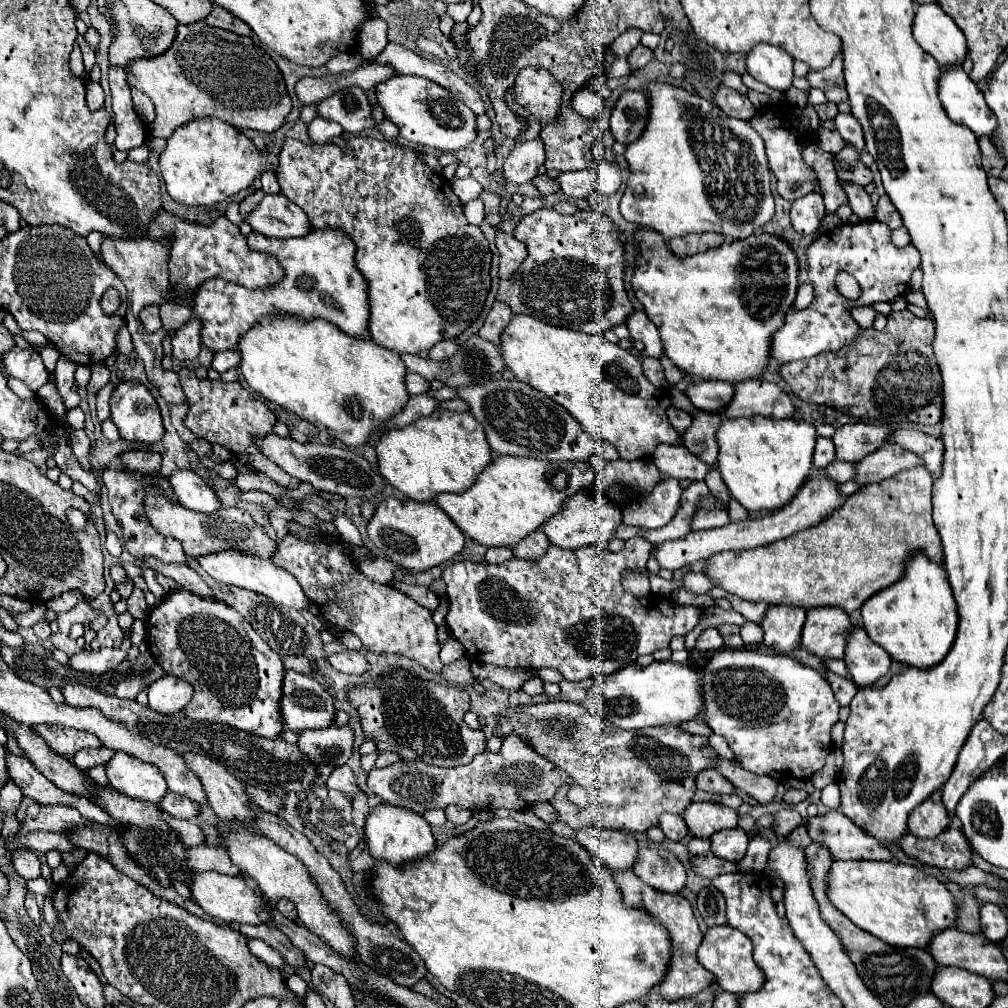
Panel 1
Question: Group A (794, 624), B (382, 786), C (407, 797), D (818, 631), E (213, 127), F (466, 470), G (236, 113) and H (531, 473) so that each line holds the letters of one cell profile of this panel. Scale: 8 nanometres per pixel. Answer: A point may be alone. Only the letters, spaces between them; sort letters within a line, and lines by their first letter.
A
B C
D
E
F
G
H

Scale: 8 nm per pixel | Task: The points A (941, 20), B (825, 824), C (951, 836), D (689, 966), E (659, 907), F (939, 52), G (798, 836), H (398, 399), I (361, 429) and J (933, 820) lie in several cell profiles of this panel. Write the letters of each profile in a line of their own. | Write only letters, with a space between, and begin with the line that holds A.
A F
B
C
D E
G
H I
J

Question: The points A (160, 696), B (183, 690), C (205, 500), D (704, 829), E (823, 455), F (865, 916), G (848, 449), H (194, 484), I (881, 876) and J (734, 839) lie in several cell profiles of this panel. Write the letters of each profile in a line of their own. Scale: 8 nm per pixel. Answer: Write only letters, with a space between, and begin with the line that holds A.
A B
C H
D
E
F I
G
J

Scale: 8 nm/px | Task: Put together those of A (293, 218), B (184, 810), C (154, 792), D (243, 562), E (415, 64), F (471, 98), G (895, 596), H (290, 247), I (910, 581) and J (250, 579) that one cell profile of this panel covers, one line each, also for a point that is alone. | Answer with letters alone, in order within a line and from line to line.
A
B
C
D J
E F
G I
H

